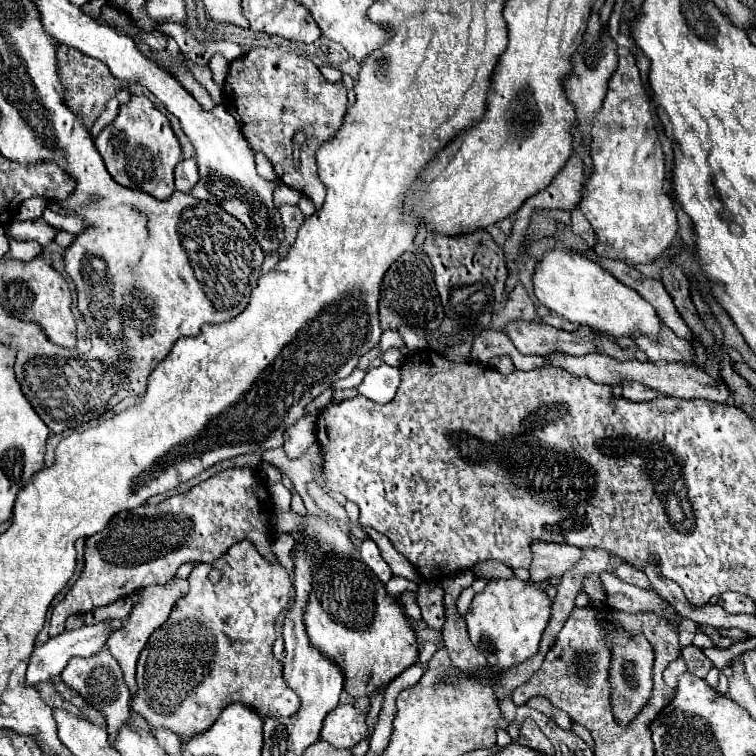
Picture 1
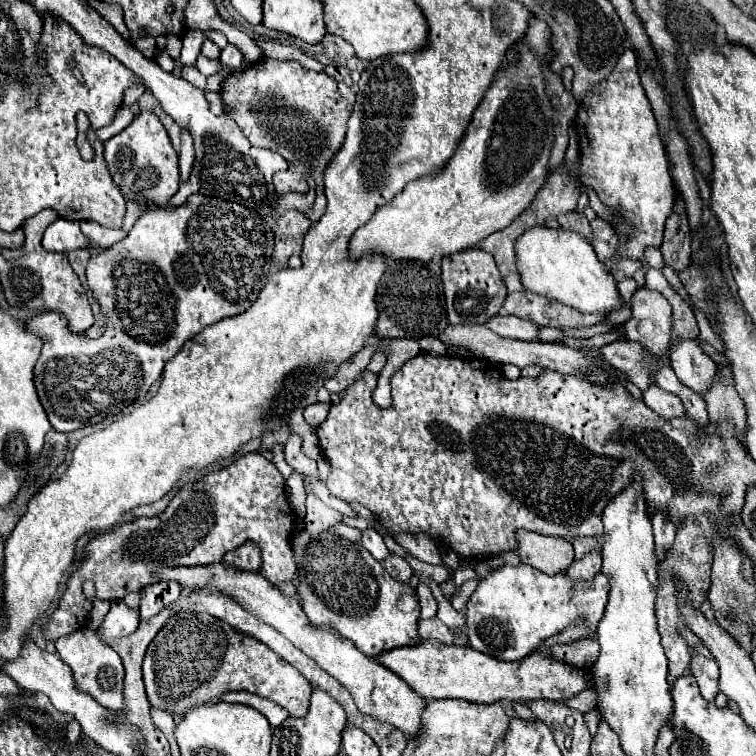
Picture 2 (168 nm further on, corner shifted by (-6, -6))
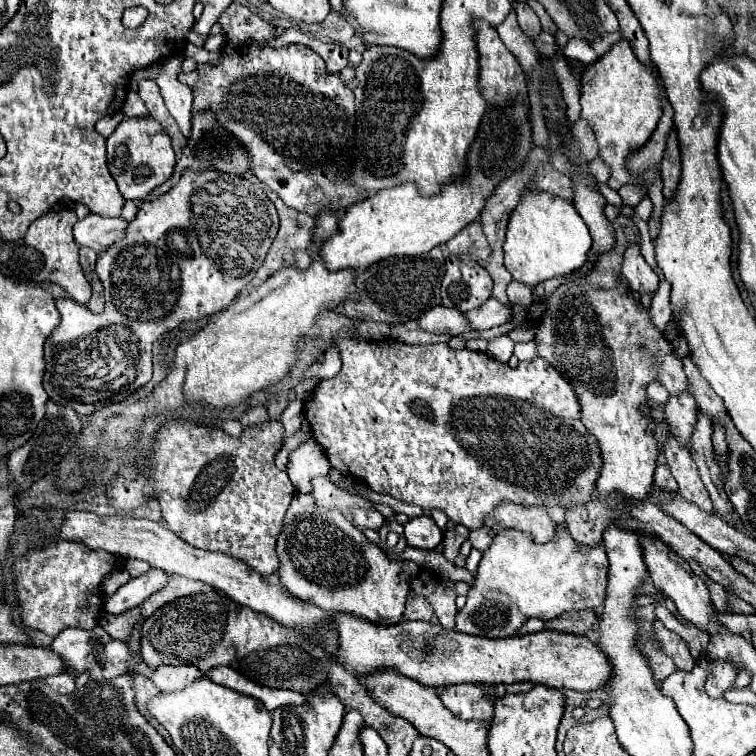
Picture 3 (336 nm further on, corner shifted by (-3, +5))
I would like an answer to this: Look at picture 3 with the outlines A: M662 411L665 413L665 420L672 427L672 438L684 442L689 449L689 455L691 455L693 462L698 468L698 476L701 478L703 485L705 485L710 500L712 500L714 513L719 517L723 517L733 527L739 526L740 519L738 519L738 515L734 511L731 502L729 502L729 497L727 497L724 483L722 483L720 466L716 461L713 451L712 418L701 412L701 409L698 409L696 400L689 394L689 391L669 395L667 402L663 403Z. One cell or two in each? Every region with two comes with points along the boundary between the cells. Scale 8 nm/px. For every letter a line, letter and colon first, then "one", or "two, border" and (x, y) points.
A: two, border (698, 409), (691, 427), (686, 444)

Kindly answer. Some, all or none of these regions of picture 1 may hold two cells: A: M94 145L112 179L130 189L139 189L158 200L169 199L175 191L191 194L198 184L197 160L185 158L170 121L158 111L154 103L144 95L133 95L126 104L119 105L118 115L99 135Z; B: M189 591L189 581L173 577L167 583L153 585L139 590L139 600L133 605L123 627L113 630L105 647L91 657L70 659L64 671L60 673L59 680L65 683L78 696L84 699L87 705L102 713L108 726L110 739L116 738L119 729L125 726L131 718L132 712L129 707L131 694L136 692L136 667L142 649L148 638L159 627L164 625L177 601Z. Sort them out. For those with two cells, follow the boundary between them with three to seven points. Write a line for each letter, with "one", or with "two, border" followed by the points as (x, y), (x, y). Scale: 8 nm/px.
A: two, border (185, 158), (173, 171), (174, 188), (176, 190)
B: two, border (105, 645), (117, 661), (131, 693)

